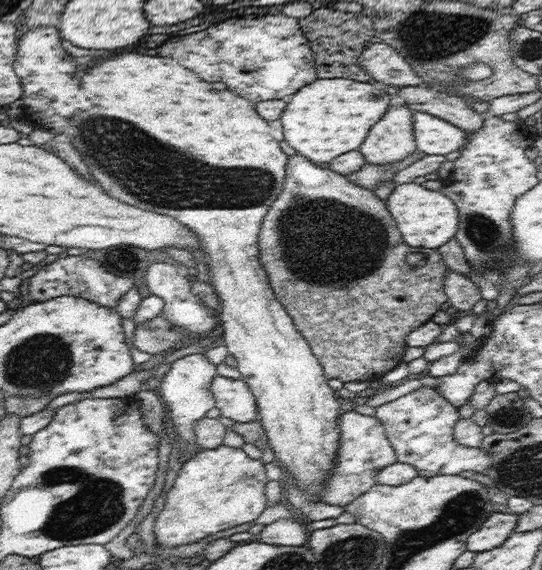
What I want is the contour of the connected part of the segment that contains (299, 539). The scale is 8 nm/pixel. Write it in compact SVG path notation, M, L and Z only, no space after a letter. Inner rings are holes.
M280 519L264 526L260 532L260 541L272 545L292 545L300 547L307 545L309 534L300 523L295 523L293 519Z

